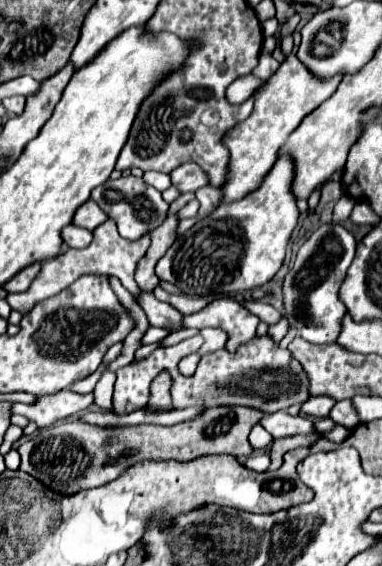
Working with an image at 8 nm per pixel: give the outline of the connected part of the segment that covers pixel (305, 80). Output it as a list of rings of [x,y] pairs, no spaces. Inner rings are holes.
[[[295,54],[287,56],[287,60],[267,80],[267,84],[257,90],[253,114],[247,120],[239,122],[233,130],[229,130],[223,140],[231,152],[227,184],[221,188],[225,194],[223,202],[241,200],[243,196],[247,196],[247,192],[259,188],[263,176],[267,176],[267,172],[275,164],[287,136],[301,124],[301,120],[309,112],[313,112],[321,102],[325,102],[335,92],[339,82],[341,74],[333,78],[319,78],[311,70],[307,70],[305,64]]]

